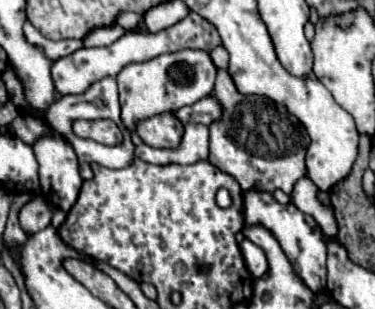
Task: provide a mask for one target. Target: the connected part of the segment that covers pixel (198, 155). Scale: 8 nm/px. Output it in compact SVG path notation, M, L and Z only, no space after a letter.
M188 123L184 127L184 137L180 147L176 149L152 149L152 147L136 147L136 157L154 163L154 165L192 165L208 159L208 127L198 123Z

